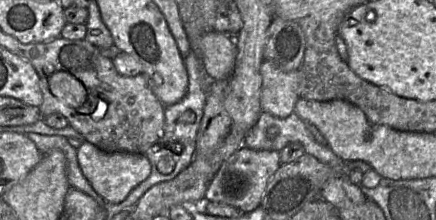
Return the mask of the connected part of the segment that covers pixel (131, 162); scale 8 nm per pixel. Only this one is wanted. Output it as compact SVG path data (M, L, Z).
M84 141L77 148L77 159L82 173L94 190L109 203L120 203L151 174L151 163L145 154L106 152Z

